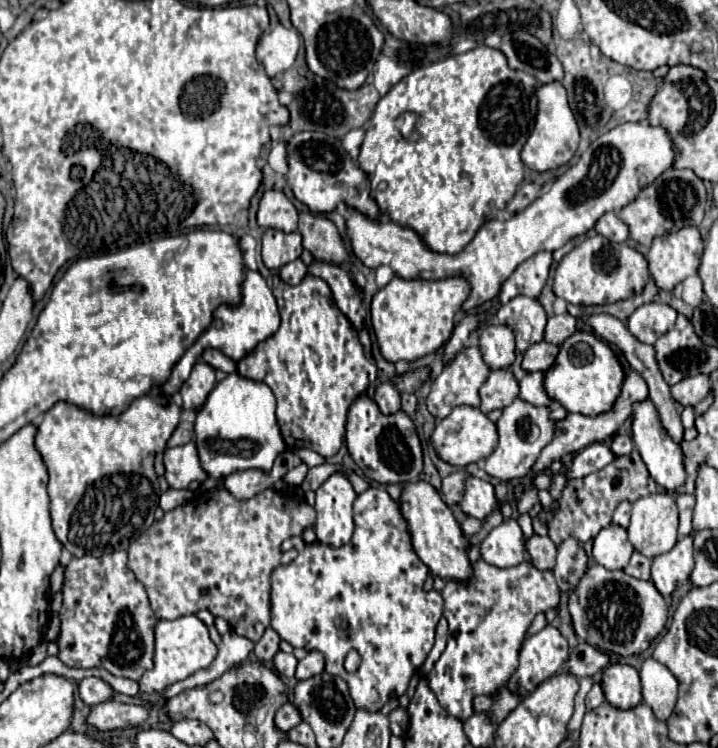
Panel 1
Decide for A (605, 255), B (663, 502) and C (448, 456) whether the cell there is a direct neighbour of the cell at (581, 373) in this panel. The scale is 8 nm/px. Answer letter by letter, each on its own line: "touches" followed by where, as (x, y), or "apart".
A: apart
B: apart
C: apart

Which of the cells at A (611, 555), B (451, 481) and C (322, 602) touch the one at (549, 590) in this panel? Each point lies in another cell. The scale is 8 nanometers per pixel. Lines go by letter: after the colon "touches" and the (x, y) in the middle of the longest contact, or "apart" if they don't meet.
A: apart
B: apart
C: touches (442, 603)

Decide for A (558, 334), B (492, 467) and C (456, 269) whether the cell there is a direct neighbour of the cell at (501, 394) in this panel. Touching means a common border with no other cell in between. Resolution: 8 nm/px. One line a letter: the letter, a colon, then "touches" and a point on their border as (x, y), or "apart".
A: apart
B: touches (510, 403)
C: apart

